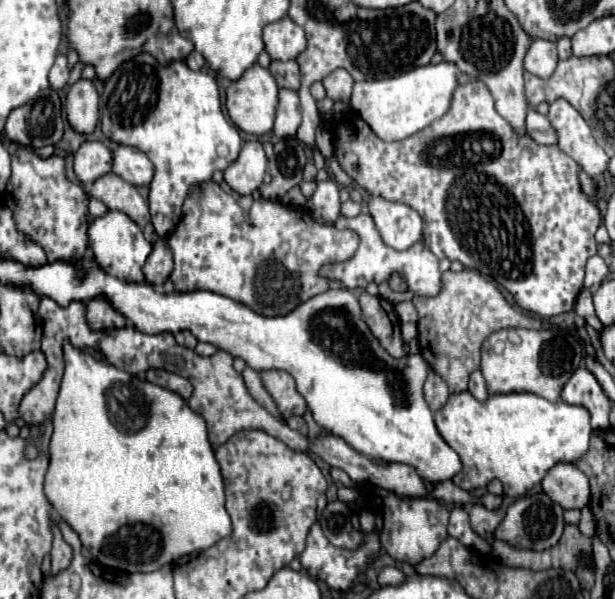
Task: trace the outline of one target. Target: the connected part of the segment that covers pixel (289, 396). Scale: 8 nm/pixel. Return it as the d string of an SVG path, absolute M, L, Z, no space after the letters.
M267 370L267 372L261 372L261 380L263 380L265 390L275 400L279 414L285 420L295 414L297 416L305 414L307 404L305 404L303 396L295 390L295 380L291 378L291 374L287 374L283 370Z

